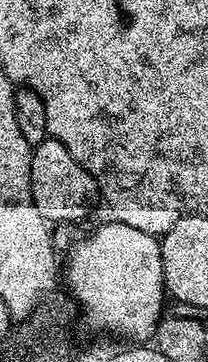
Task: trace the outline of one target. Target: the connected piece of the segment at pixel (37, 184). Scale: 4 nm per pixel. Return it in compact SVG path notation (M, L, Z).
M46 139L35 145L30 162L30 190L34 198L34 206L38 206L38 214L42 218L56 224L68 224L71 220L84 220L98 204L96 179L70 155L70 150L62 146L62 142Z

